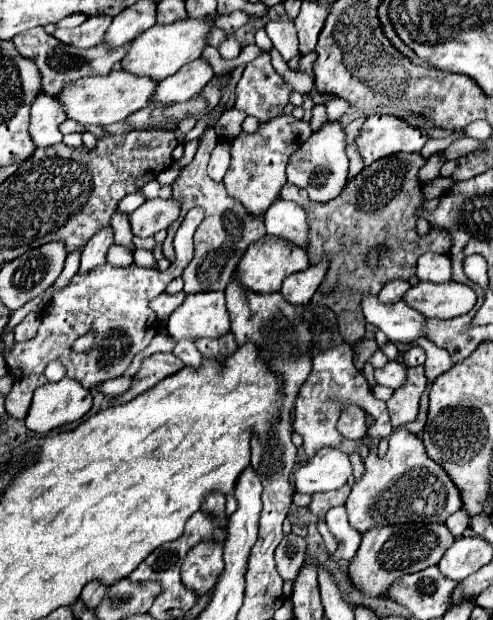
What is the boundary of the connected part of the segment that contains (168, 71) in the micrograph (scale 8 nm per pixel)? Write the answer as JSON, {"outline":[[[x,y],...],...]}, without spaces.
{"outline":[[[187,16],[173,24],[151,26],[133,40],[129,54],[121,60],[123,70],[135,76],[151,76],[155,80],[163,80],[175,74],[183,64],[189,64],[191,60],[197,60],[201,56],[203,48],[207,46],[207,34],[211,32],[211,28],[215,28],[215,20],[217,16],[203,16],[203,18]]]}

